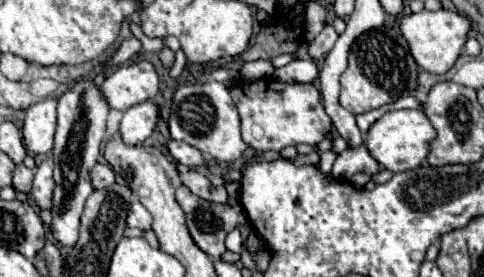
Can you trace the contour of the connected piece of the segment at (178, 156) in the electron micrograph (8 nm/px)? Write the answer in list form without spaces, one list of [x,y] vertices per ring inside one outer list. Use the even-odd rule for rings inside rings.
[[[170,141],[168,143],[168,149],[170,149],[170,155],[174,157],[174,161],[186,165],[186,167],[192,167],[192,169],[202,169],[206,167],[206,157],[200,149],[184,143],[184,141]]]

